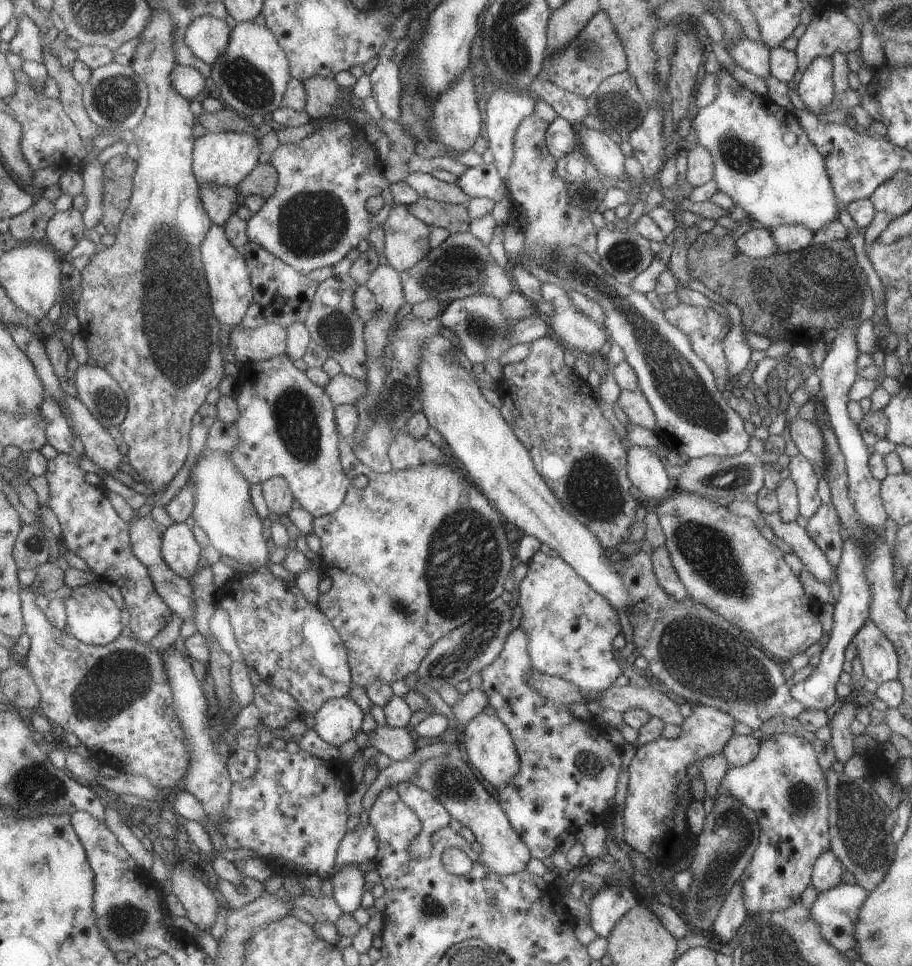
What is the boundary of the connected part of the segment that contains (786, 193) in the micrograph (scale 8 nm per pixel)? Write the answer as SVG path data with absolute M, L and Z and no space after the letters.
M725 68L716 72L717 96L711 104L700 108L691 120L696 144L711 155L713 182L717 191L725 194L734 206L742 209L755 224L772 230L779 225L801 224L813 231L837 219L837 200L833 196L825 162L805 136L801 124L788 110L780 107L764 95L757 95L741 87Z

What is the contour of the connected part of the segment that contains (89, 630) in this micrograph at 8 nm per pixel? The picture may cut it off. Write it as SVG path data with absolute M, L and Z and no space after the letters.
M98 584L73 588L71 594L65 598L65 602L68 610L68 631L81 642L90 645L108 645L121 636L124 627L121 622L121 609Z

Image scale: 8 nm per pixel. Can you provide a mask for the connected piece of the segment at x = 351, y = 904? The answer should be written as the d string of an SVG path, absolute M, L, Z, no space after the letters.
M359 864L343 866L333 875L334 897L345 913L355 912L361 906L361 896L365 894L365 872L359 870Z

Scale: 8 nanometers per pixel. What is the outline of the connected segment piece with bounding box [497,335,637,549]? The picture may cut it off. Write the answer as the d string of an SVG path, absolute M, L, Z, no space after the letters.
M554 335L535 340L530 346L530 353L516 363L503 364L501 379L497 390L502 401L501 412L517 433L517 438L529 448L535 461L537 472L545 477L553 492L560 496L561 502L573 516L593 532L601 546L611 548L627 540L629 528L635 522L637 502L629 494L627 476L626 448L611 424L601 416L599 406L591 394L587 382L565 364L565 347L556 342Z

